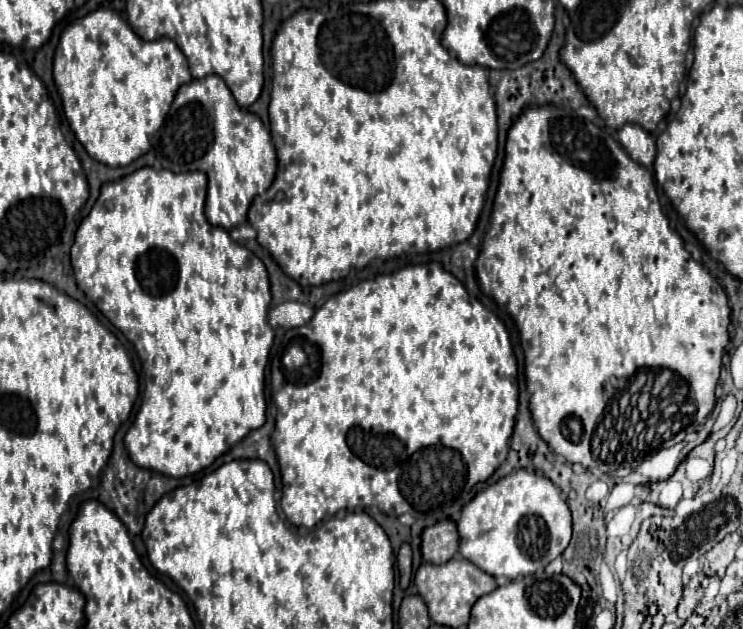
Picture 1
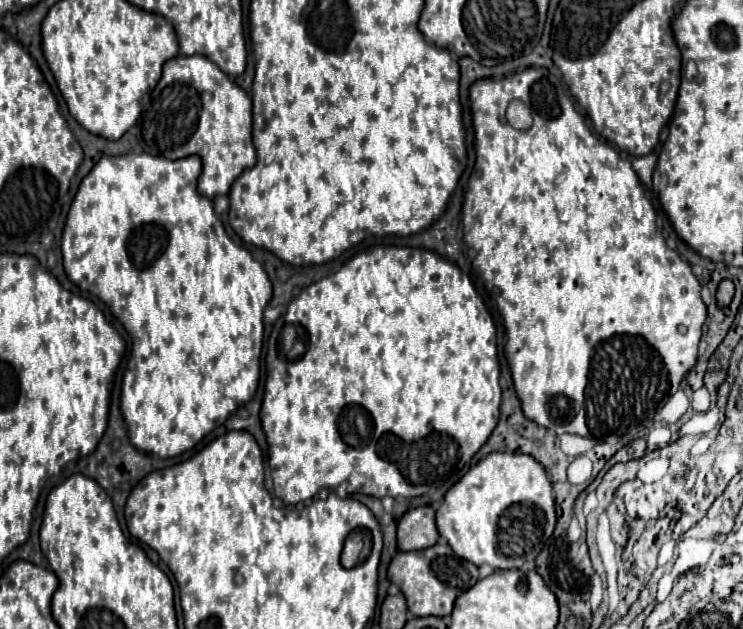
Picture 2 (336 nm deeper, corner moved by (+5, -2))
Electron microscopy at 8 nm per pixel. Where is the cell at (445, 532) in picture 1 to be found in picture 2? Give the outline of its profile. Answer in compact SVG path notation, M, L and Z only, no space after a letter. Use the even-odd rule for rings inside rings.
M418 507L398 519L398 549L422 551L440 539L436 529L436 513L432 507Z

